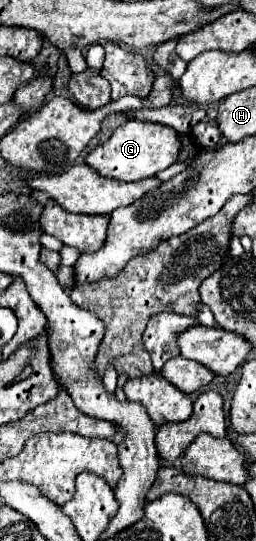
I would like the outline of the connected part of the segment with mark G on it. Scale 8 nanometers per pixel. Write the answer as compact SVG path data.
M127 120L123 122L103 144L95 146L87 156L85 164L97 170L97 174L119 180L119 182L137 182L141 178L151 178L157 172L165 170L177 160L181 142L173 128L153 122L141 122L141 120Z

